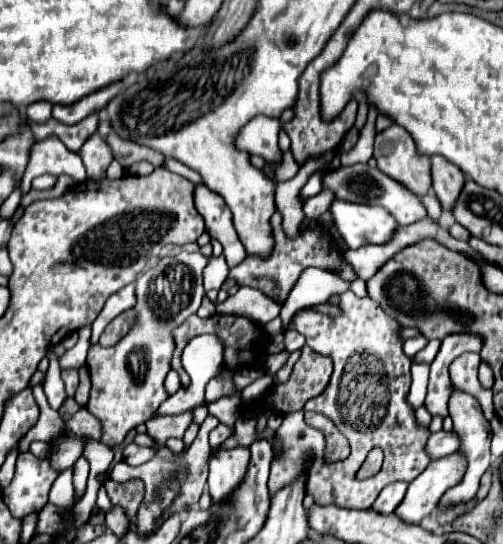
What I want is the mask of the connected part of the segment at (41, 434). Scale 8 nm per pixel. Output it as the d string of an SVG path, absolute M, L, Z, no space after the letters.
M36 385L32 391L34 391L36 403L40 407L40 417L38 417L38 425L34 429L30 429L28 435L24 435L24 439L20 443L20 451L28 451L28 445L36 439L52 443L56 437L60 437L64 433L64 427L66 427L64 419L54 409L50 409L46 395L42 391L42 385Z

